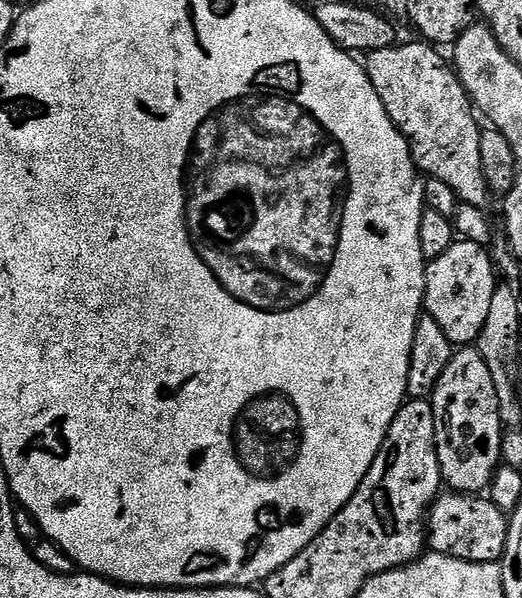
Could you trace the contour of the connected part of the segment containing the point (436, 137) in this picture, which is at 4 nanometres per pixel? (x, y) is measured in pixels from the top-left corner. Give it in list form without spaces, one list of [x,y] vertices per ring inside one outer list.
[[[415,40],[409,45],[397,43],[388,49],[367,54],[370,83],[374,91],[378,91],[378,99],[382,99],[386,115],[390,115],[398,131],[408,141],[417,170],[425,178],[441,181],[453,189],[463,204],[484,209],[490,190],[482,175],[481,122],[455,68],[449,62],[447,65],[431,44]]]

